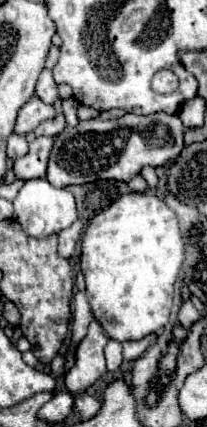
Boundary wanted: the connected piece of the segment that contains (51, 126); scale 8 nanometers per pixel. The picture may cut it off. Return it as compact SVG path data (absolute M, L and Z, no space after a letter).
M56 115L54 119L40 123L40 125L36 127L34 135L36 135L36 137L40 137L40 135L48 135L48 137L54 137L54 135L58 135L58 133L60 133L64 127L66 127L66 121L64 121L64 117L62 117L62 115Z

